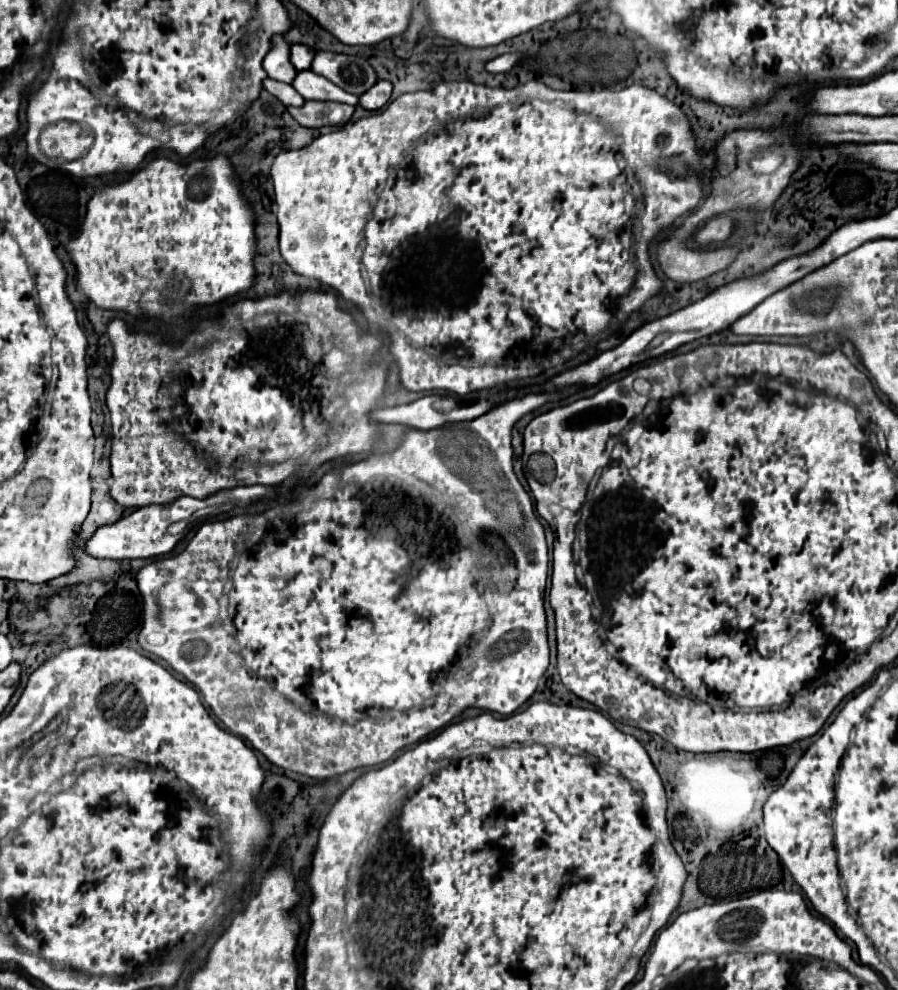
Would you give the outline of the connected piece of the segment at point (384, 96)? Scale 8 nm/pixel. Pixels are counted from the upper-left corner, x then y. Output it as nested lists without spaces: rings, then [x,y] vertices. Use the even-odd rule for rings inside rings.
[[[377,80],[371,90],[367,90],[363,96],[361,96],[361,106],[365,110],[379,110],[385,106],[385,102],[389,102],[389,96],[391,96],[391,88],[393,84],[389,80]]]

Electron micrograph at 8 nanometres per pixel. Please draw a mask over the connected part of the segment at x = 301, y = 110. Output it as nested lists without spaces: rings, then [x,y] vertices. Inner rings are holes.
[[[307,100],[303,106],[295,108],[295,106],[289,106],[289,114],[301,122],[301,126],[305,128],[321,128],[323,124],[329,124],[327,116],[333,108],[337,108],[341,104],[337,102],[313,102],[313,100]],[[323,108],[325,108],[325,118],[323,118]]]

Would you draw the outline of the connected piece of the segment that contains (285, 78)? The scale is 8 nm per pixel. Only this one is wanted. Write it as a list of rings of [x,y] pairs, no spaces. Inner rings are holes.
[[[273,36],[271,50],[263,58],[263,70],[269,78],[279,82],[291,82],[293,74],[297,74],[289,62],[289,44],[283,40],[283,36]]]

